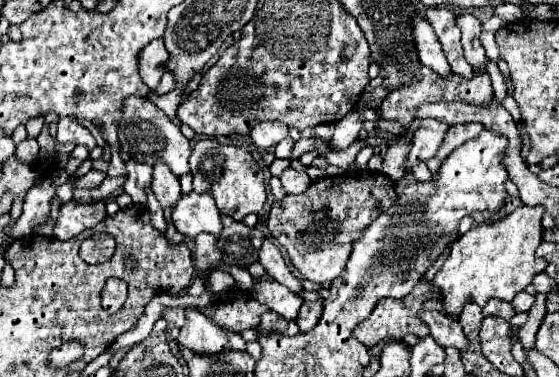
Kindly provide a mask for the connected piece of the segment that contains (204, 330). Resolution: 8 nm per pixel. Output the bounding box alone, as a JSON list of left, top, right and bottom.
[177,308,245,354]

